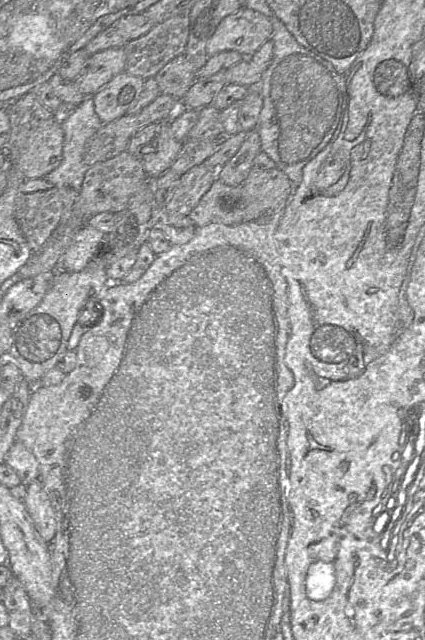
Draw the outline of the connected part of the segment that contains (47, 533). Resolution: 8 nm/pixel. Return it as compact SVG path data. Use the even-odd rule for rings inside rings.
M39 479L26 486L24 505L40 536L49 543L55 534L54 511Z

